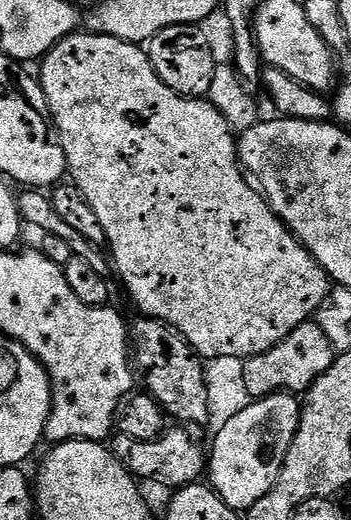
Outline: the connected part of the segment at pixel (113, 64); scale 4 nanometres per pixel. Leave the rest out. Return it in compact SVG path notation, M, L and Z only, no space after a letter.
M92 32L68 34L55 49L40 59L40 66L39 81L45 93L43 102L61 138L72 185L81 191L87 204L95 208L95 216L99 216L99 224L103 224L112 265L113 262L117 265L117 274L121 277L126 292L133 297L134 304L141 309L140 313L144 317L164 322L172 330L183 335L190 348L202 359L237 357L244 360L275 348L275 344L291 336L295 328L310 321L330 301L329 273L313 259L309 249L289 231L284 220L269 206L264 194L247 177L237 152L238 139L227 120L223 120L221 113L205 98L185 98L167 88L167 84L159 80L148 53L138 43L124 42L115 36Z

